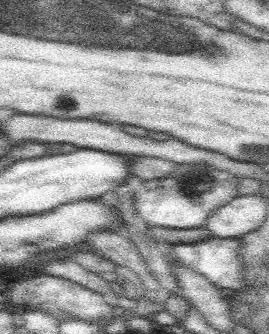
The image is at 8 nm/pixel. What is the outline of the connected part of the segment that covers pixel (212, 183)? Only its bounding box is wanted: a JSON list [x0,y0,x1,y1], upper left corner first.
[133,163,239,229]

